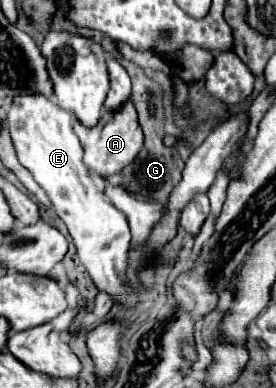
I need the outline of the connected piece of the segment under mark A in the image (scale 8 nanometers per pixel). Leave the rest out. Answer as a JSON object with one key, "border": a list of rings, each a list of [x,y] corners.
{"border":[[[125,101],[123,109],[115,109],[115,113],[105,111],[103,117],[99,119],[99,125],[95,125],[93,129],[87,129],[85,125],[79,125],[79,121],[75,121],[73,131],[81,139],[81,145],[85,151],[83,163],[95,175],[101,175],[101,177],[117,175],[125,165],[129,165],[135,159],[135,155],[143,147],[143,131],[137,123],[137,111],[133,107],[133,101]]]}

